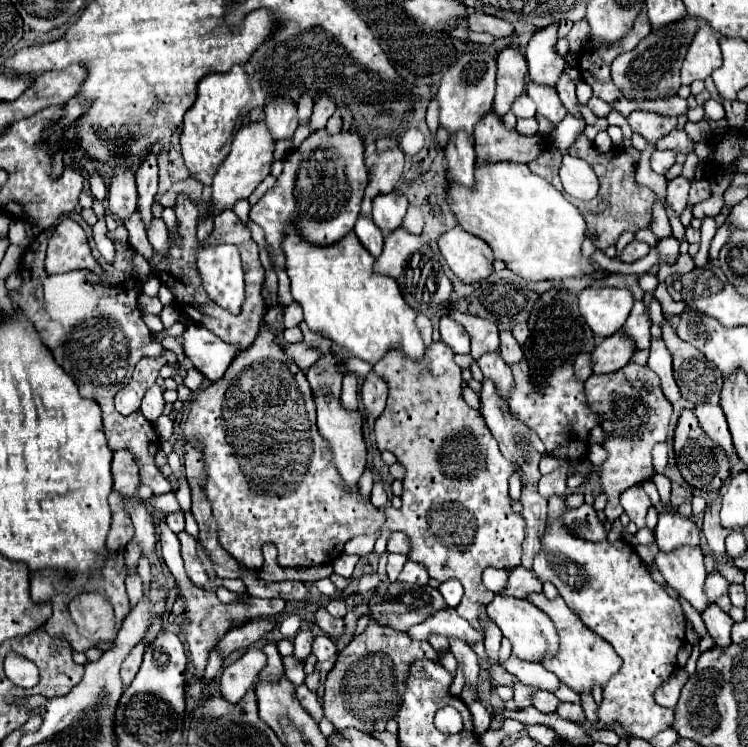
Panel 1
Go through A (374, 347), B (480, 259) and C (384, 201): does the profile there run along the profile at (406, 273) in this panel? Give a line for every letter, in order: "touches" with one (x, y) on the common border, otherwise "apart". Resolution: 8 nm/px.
A: touches (396, 284)
B: touches (439, 254)
C: touches (393, 230)

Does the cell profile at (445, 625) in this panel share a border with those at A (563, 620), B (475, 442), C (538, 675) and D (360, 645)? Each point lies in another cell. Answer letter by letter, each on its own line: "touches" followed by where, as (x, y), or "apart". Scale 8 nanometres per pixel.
A: apart
B: touches (467, 621)
C: apart
D: touches (415, 639)

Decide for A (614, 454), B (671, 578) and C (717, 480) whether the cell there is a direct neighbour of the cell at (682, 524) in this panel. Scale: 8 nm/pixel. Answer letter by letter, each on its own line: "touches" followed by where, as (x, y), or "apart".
A: apart
B: touches (679, 548)
C: apart

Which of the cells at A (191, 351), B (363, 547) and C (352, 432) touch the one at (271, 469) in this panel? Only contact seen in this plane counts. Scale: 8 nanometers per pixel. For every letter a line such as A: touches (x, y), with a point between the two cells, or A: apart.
A: touches (228, 367)
B: touches (355, 536)
C: touches (329, 448)

